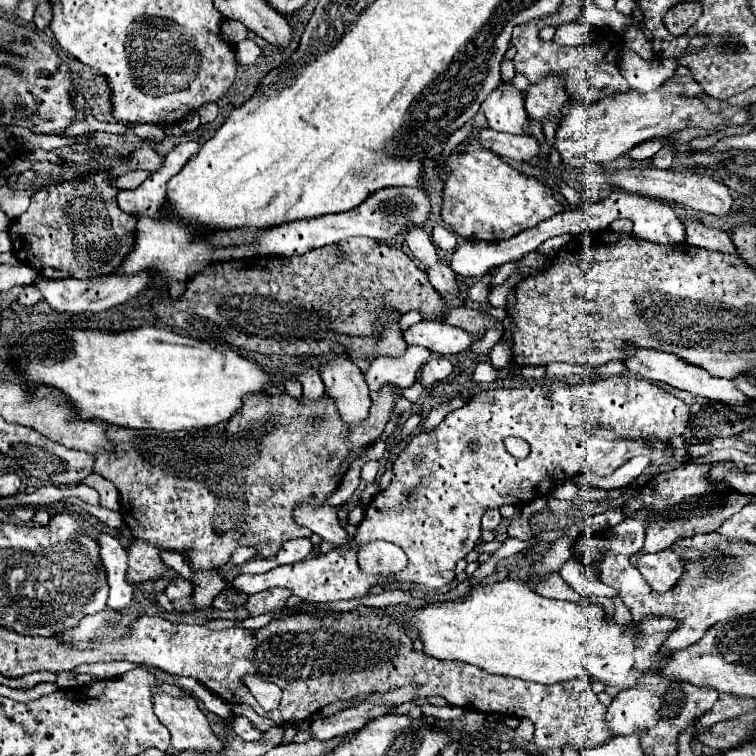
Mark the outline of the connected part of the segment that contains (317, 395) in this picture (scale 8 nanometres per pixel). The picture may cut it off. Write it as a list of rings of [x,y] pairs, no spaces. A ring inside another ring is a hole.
[[[310,370],[310,372],[304,372],[304,374],[298,374],[298,380],[304,388],[304,398],[306,400],[322,400],[326,396],[324,384],[322,384],[318,372]]]

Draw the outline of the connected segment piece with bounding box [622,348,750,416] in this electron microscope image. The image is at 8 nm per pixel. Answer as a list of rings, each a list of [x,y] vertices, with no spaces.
[[[626,348],[626,360],[622,360],[622,362],[636,376],[642,376],[642,378],[654,380],[654,382],[664,382],[664,384],[670,384],[674,388],[680,388],[680,390],[686,390],[686,392],[692,392],[698,396],[704,396],[704,398],[714,400],[714,402],[724,402],[724,404],[736,406],[736,412],[742,416],[750,414],[750,408],[746,406],[748,398],[734,386],[732,380],[718,380],[718,378],[710,376],[706,370],[674,358],[670,352],[658,352],[654,348],[632,348],[632,350]]]

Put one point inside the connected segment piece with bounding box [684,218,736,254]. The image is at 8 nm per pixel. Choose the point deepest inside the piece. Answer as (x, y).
(714, 240)

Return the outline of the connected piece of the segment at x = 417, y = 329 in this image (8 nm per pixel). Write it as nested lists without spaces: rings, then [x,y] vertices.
[[[422,320],[404,332],[404,340],[408,344],[426,346],[428,350],[434,350],[440,354],[458,354],[470,348],[470,344],[476,342],[478,338],[470,336],[462,328],[454,328],[444,322],[424,322]]]

